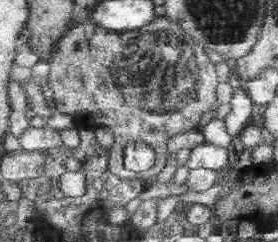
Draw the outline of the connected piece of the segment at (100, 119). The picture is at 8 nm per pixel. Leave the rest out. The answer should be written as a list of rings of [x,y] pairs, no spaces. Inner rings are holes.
[[[167,17],[156,18],[154,22],[150,22],[148,26],[144,26],[144,29],[132,30],[126,33],[114,33],[108,31],[103,27],[100,27],[94,23],[91,19],[76,25],[70,29],[67,34],[56,44],[56,49],[50,57],[48,57],[48,62],[50,62],[50,74],[48,80],[48,86],[53,90],[53,100],[56,104],[55,110],[62,112],[62,114],[70,114],[74,119],[78,127],[88,127],[95,129],[102,126],[108,126],[114,132],[114,138],[116,142],[114,146],[110,148],[110,160],[109,160],[109,170],[118,176],[119,180],[140,178],[143,182],[155,180],[157,176],[164,170],[166,162],[169,159],[169,139],[178,136],[178,134],[184,134],[190,131],[200,130],[200,122],[204,122],[204,114],[208,114],[210,110],[217,107],[216,102],[216,88],[218,88],[218,74],[216,74],[216,66],[212,62],[212,58],[208,58],[208,49],[204,46],[200,46],[200,42],[197,42],[190,33],[184,30],[178,22],[174,22]],[[133,142],[147,142],[154,148],[157,152],[157,161],[154,168],[144,171],[144,172],[134,172],[128,170],[125,167],[125,148],[127,144]]]

